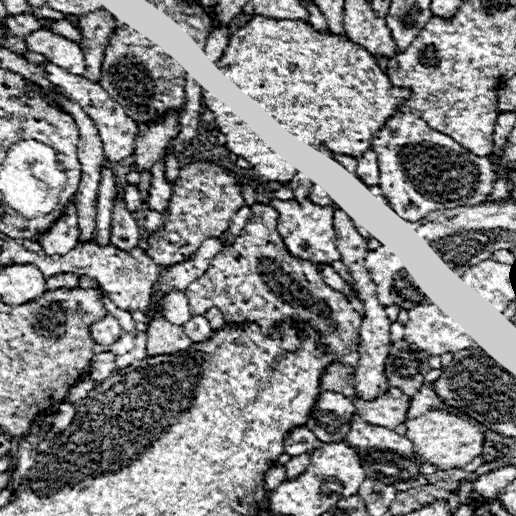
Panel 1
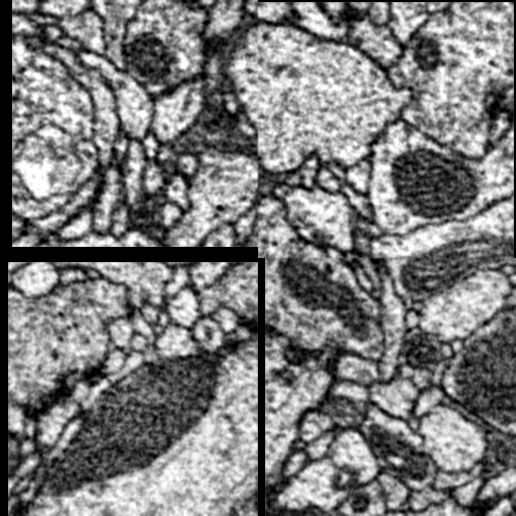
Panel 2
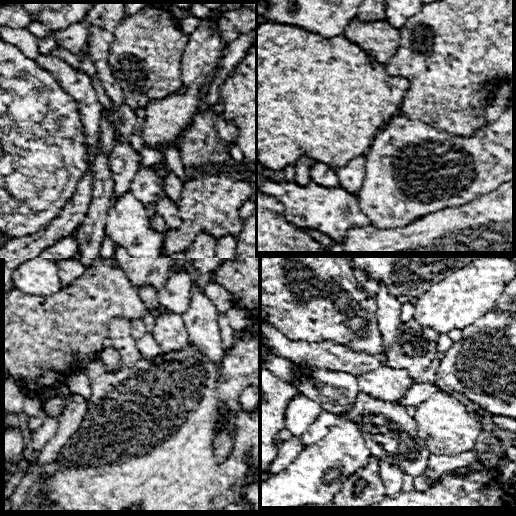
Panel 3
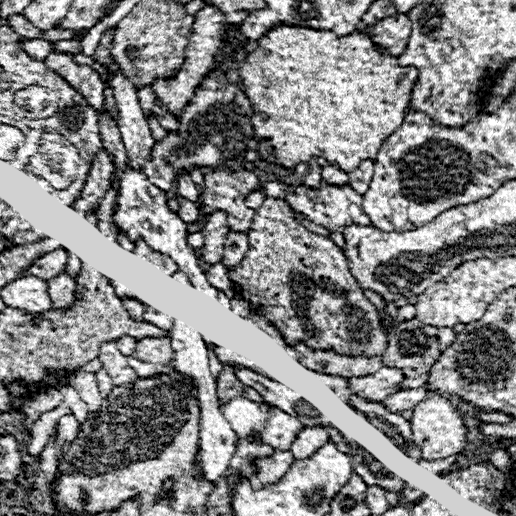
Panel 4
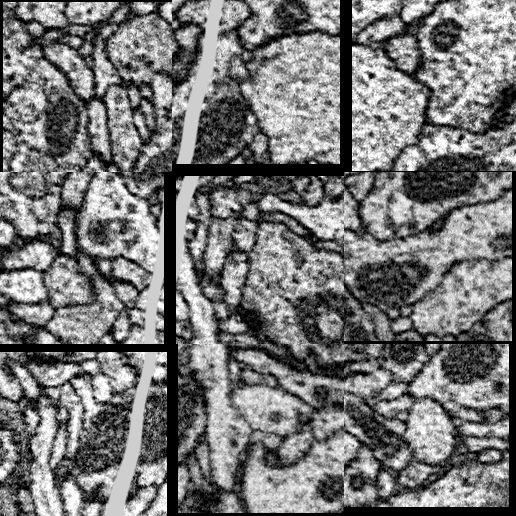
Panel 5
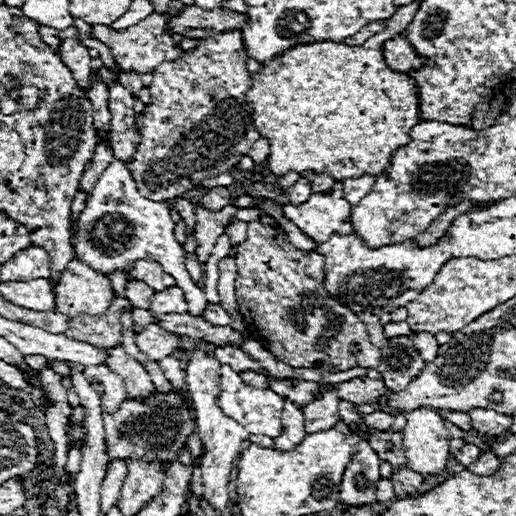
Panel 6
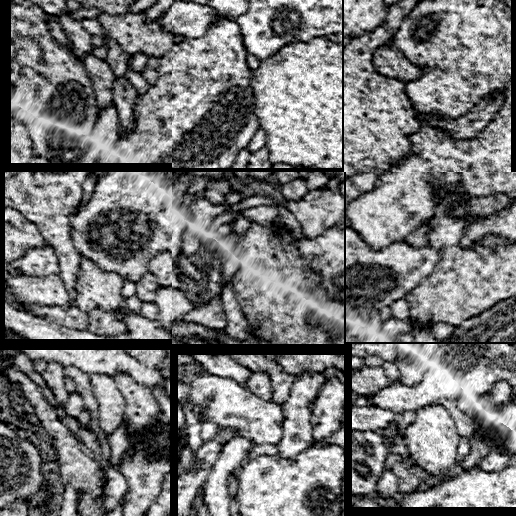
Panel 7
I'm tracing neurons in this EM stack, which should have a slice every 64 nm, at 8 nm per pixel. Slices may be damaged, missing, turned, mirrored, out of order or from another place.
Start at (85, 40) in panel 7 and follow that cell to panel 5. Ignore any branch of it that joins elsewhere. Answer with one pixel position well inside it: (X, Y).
(81, 77)

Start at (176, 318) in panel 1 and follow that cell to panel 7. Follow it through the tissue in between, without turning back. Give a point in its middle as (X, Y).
(173, 304)

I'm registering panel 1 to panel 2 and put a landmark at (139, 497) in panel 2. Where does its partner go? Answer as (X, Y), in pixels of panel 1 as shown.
(122, 502)

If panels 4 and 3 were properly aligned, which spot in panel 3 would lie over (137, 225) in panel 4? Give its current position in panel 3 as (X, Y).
(121, 241)

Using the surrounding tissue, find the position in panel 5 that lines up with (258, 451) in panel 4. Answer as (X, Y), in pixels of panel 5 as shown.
(274, 441)

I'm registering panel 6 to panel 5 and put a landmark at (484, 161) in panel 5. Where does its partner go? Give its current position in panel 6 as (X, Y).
(473, 158)

